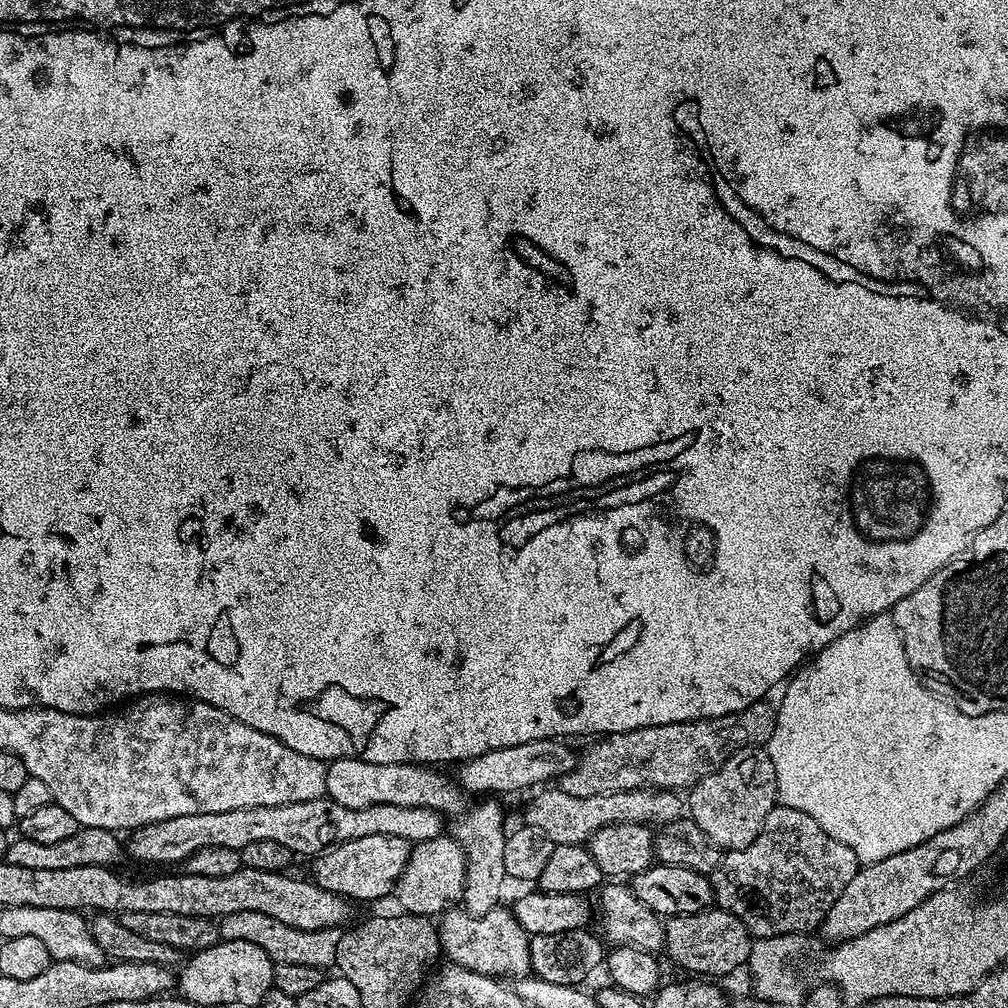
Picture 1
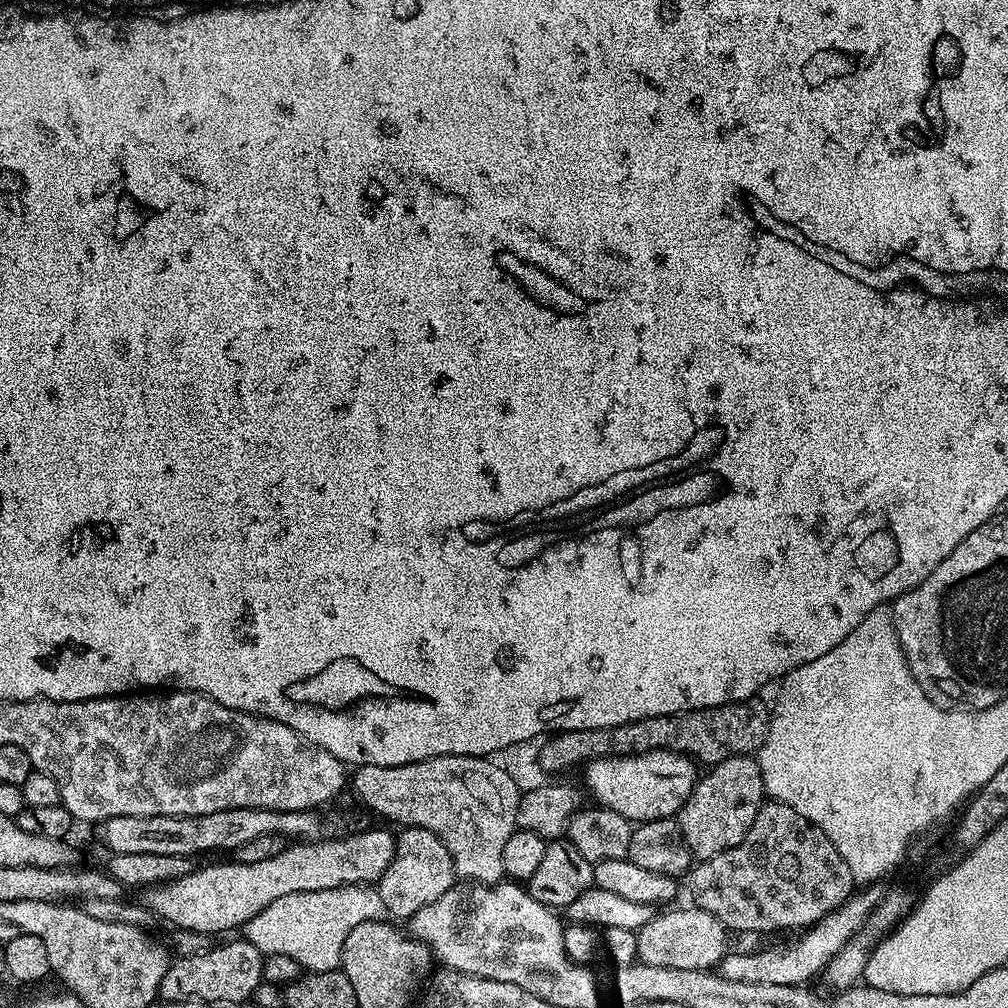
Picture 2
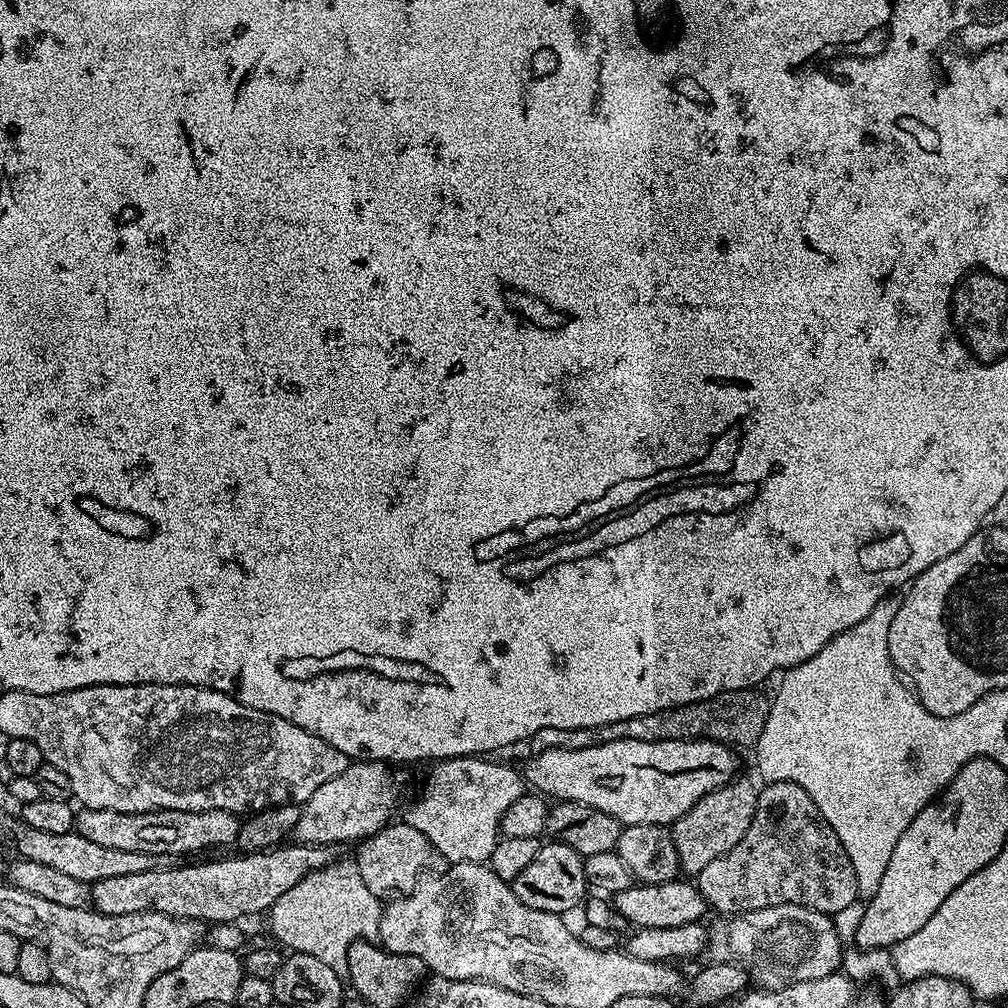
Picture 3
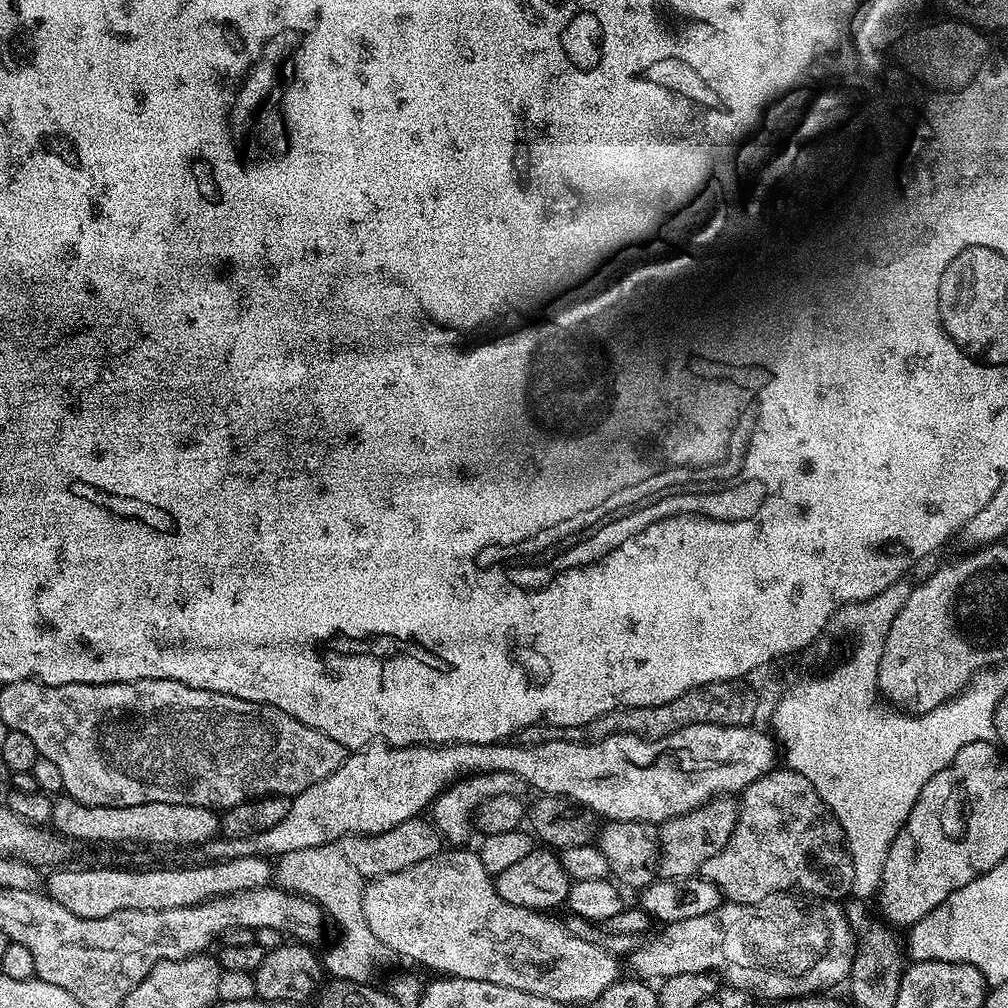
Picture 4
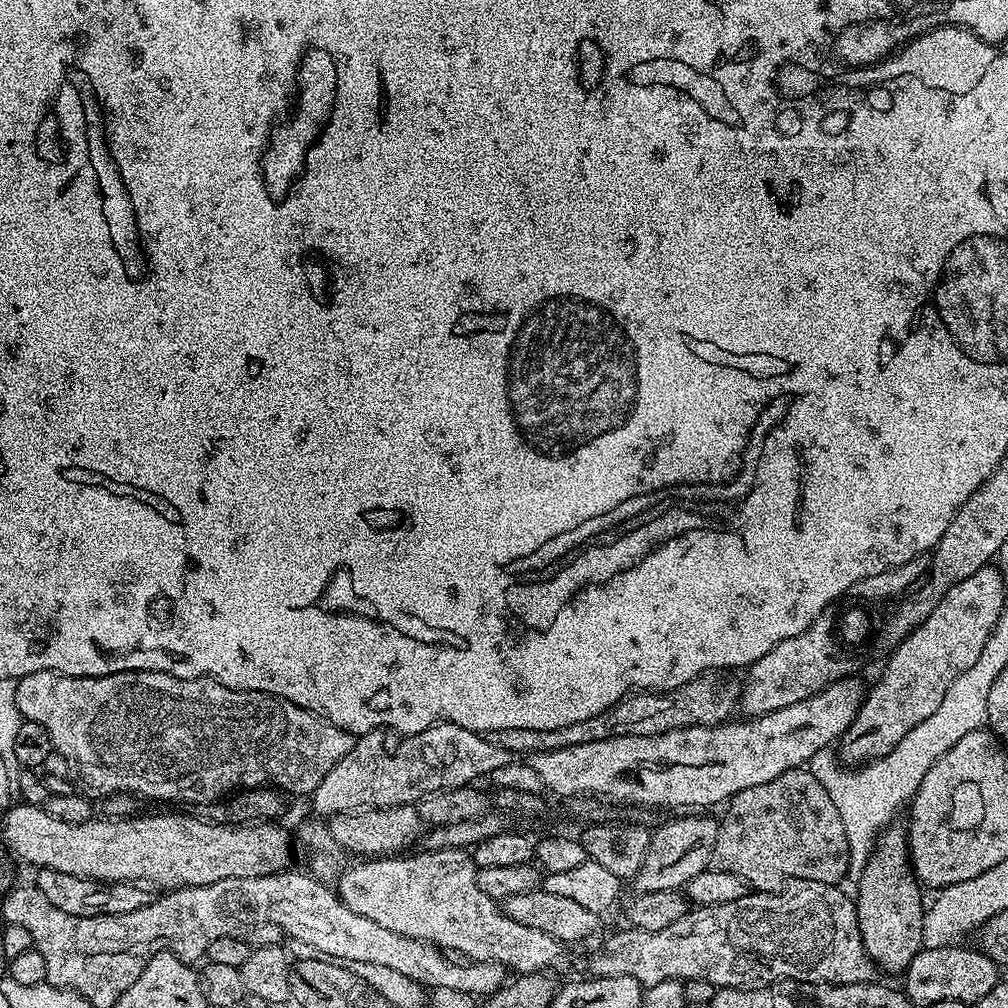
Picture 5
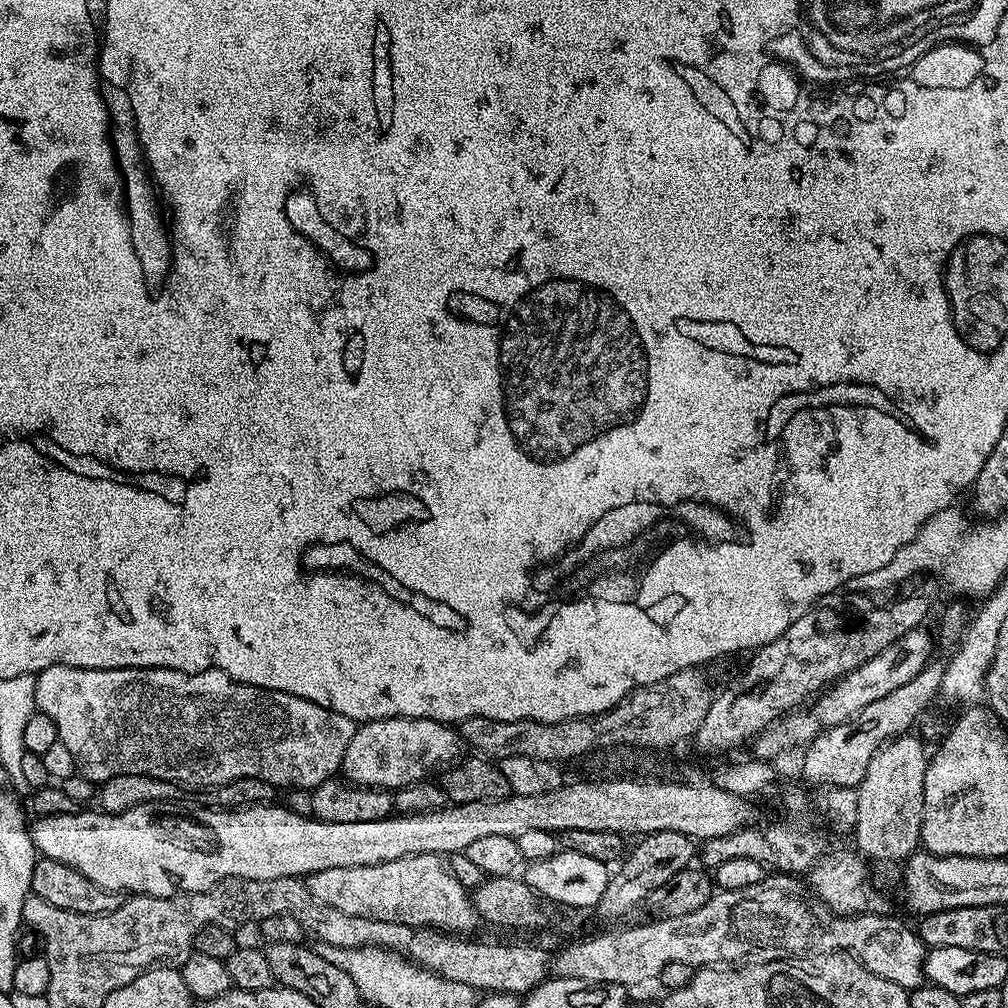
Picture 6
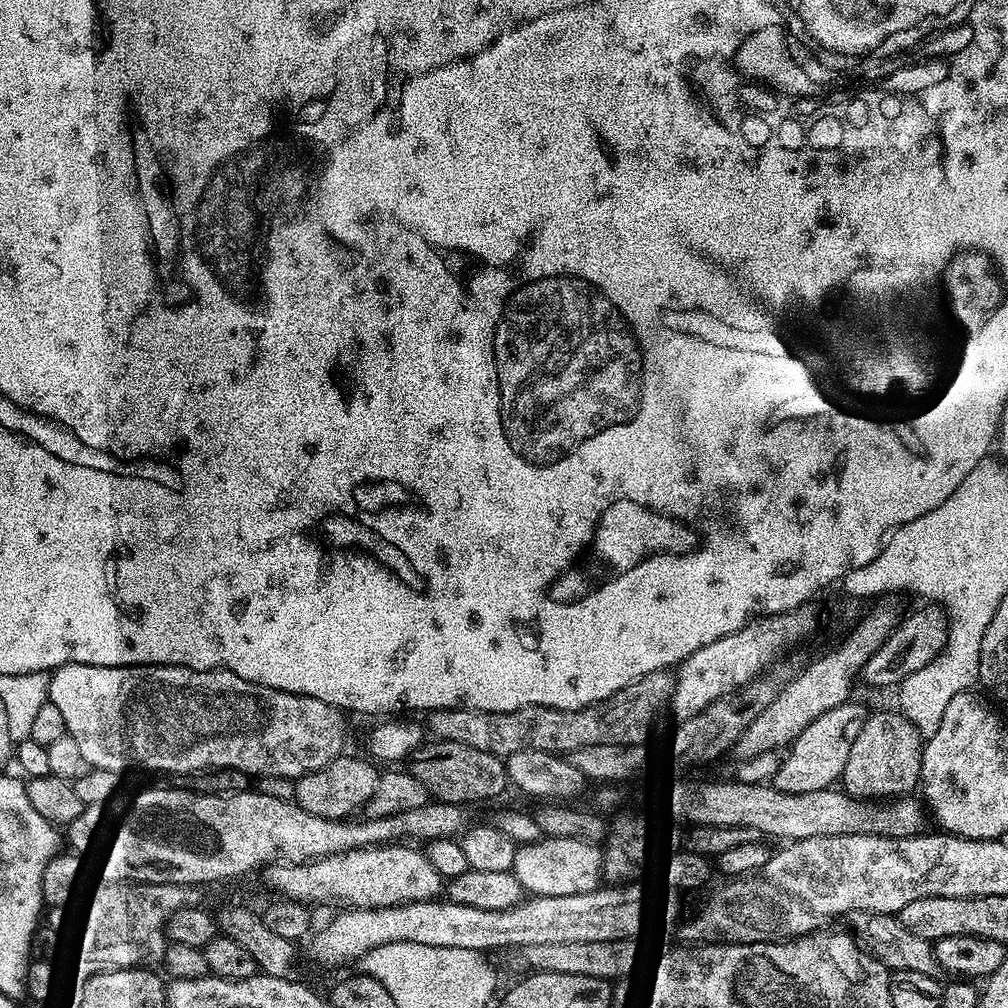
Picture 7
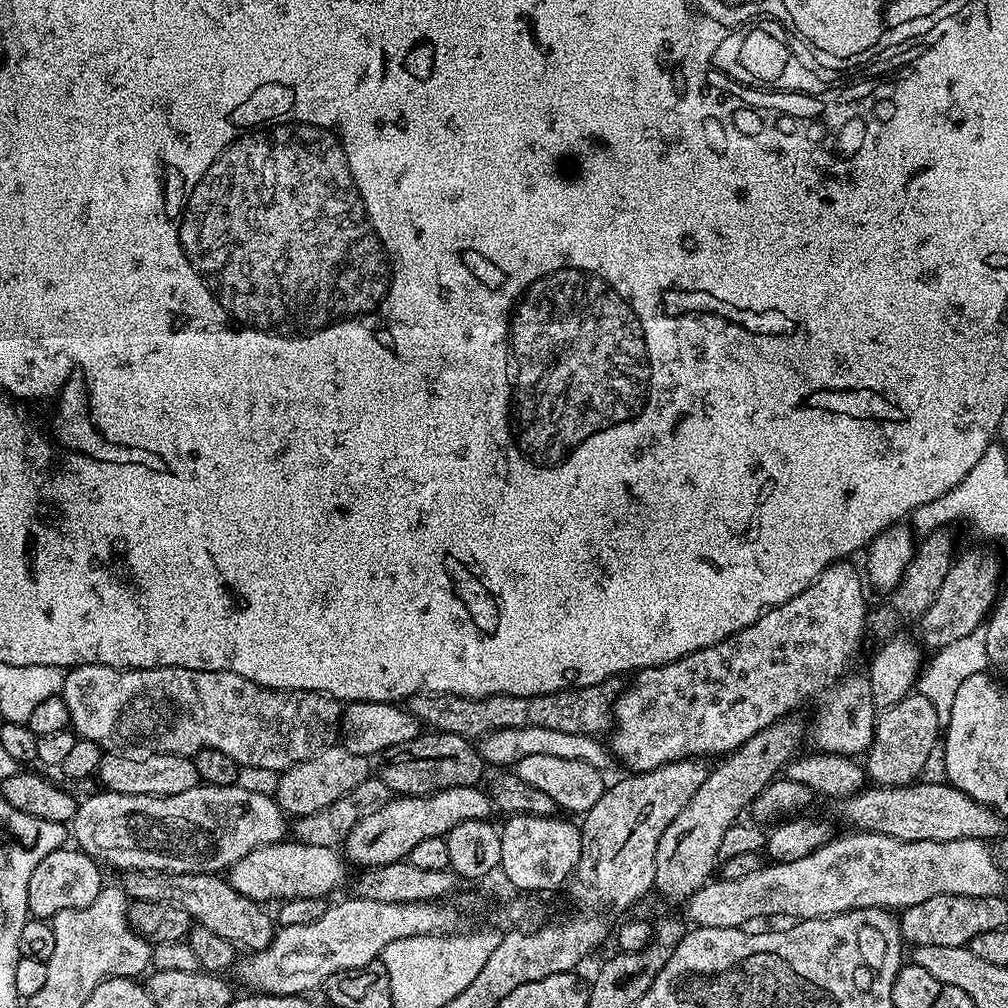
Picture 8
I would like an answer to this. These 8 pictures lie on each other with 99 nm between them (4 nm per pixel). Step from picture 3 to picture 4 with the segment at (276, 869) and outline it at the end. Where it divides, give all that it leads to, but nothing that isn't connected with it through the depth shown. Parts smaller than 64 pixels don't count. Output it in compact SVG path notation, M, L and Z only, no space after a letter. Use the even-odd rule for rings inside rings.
M262 856L221 860L217 863L200 862L196 866L197 868L60 866L47 873L46 892L54 902L58 902L58 906L66 906L66 910L70 910L70 914L78 914L78 918L110 918L110 914L118 914L122 910L174 910L200 904L213 896L227 896L231 892L265 887L274 876L273 865Z

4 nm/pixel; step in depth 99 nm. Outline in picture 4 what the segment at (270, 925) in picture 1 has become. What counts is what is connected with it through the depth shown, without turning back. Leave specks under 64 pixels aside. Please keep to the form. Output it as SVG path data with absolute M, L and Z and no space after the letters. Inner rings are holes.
M339 843L311 846L282 854L274 864L274 880L279 887L312 899L331 919L333 916L338 920L339 926L344 930L344 944L352 953L345 964L336 952L323 957L323 967L327 971L329 968L333 977L340 978L347 973L349 977L360 977L368 982L377 979L376 963L380 960L382 945L376 941L376 936L370 930L366 914L362 910L362 894L366 880L358 874L358 870L354 870L354 866L350 866L350 861L346 859L346 854L342 854ZM344 968L348 972L344 972Z

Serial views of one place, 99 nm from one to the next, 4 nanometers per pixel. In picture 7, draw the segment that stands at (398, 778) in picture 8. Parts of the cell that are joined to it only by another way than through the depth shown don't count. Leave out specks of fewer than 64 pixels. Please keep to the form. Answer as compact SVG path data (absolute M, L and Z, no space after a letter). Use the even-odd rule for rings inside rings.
M433 739L429 743L430 744L428 744L428 742L421 743L420 746L416 748L414 752L412 752L410 759L407 761L407 764L406 764L406 770L411 776L416 778L418 782L422 784L422 786L426 786L428 795L429 797L431 797L433 801L436 801L442 804L458 804L461 806L468 806L468 803L470 802L482 802L484 800L490 800L500 795L504 788L507 789L507 786L508 786L507 765L505 764L505 761L501 757L488 754L484 750L477 750L474 748L474 746L465 746L462 743L458 743L458 742L450 742L450 741Z

